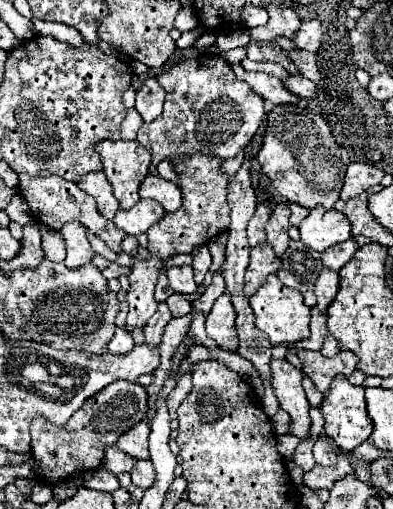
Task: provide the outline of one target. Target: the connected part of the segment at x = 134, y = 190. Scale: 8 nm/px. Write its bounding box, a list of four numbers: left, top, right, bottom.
[96,140,150,208]

